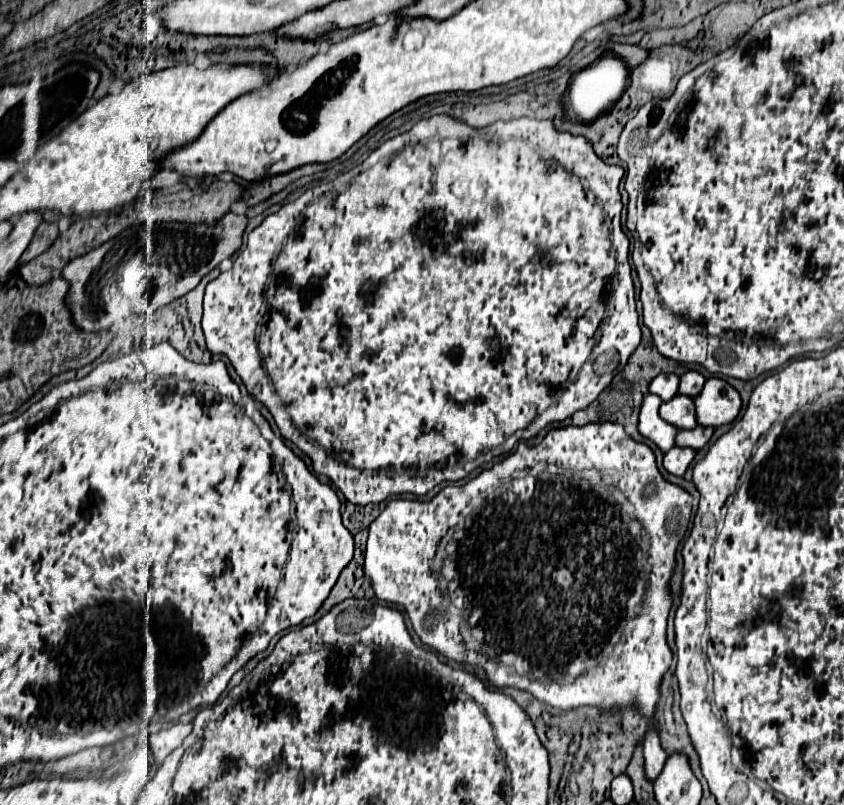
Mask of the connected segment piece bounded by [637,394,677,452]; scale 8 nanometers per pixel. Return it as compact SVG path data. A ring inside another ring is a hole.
M653 394L645 396L645 400L641 402L637 430L639 430L639 434L643 438L647 438L653 444L657 444L661 452L667 452L669 448L675 446L677 428L673 428L665 420L661 420L661 416L659 416L659 404L661 404L661 400L657 396L653 396Z

